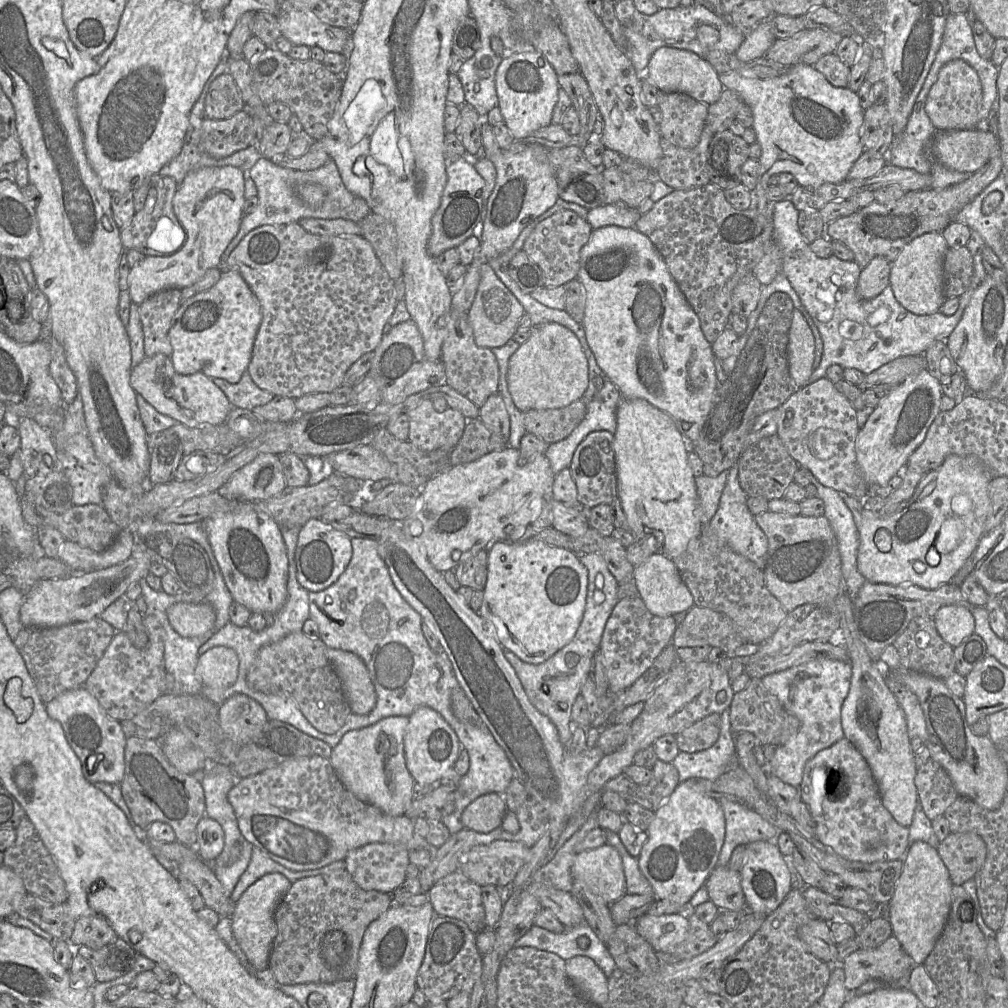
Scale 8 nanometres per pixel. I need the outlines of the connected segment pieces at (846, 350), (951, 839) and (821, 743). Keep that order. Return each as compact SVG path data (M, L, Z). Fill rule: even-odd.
M787 197L772 203L772 212L773 240L782 252L782 272L811 316L823 342L820 364L813 371L809 383L826 377L828 367L834 364L843 369L857 369L866 375L899 357L924 355L933 342L946 341L951 335L973 292L987 276L982 262L982 250L986 244L978 232L971 230L966 247L973 258L974 273L969 288L958 297L959 307L954 315L946 316L940 311L929 315L913 314L896 300L891 285L873 299L861 299L856 293L856 287L862 268L854 260L844 261L834 255L828 258L816 256L799 231L799 211ZM830 307L833 308L831 320L820 321L818 314Z
M950 832L940 841L937 851L955 885L973 879L987 856L986 843L975 832Z
M817 659L774 672L761 678L764 686L775 695L786 712L798 718L801 726L794 737L775 748L771 761L766 761L762 747L756 745L756 759L767 774L779 777L783 782L799 787L805 764L819 751L830 747L844 738L841 723L841 709L847 697L852 678L852 666L849 661Z

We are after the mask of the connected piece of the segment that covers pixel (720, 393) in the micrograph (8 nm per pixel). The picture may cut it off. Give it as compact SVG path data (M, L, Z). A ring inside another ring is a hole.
M775 292L770 295L758 317L756 326L738 356L734 370L727 376L726 381L718 382L709 414L700 435L694 442L688 443L689 448L694 450L703 462L703 475L716 477L725 470L729 471L733 464L738 462L744 451L744 441L754 420L767 411L777 409L797 391L798 388L789 373L787 360L789 329L794 309L793 302L786 293Z

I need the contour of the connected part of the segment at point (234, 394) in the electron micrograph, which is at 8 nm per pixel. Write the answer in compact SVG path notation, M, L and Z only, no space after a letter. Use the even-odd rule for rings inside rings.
M246 370L238 383L232 384L221 378L211 378L224 392L233 408L251 410L265 405L274 397L266 390L259 388Z

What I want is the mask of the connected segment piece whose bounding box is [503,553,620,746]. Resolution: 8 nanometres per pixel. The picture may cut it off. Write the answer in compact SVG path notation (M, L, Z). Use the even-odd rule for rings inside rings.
M601 553L577 554L588 569L589 583L584 616L573 640L540 664L530 664L515 653L504 649L504 655L512 667L533 706L547 716L556 726L560 741L568 746L573 736L575 723L571 719L573 704L581 694L582 687L590 676L595 653L600 650L606 623L618 601L618 582L608 569Z

